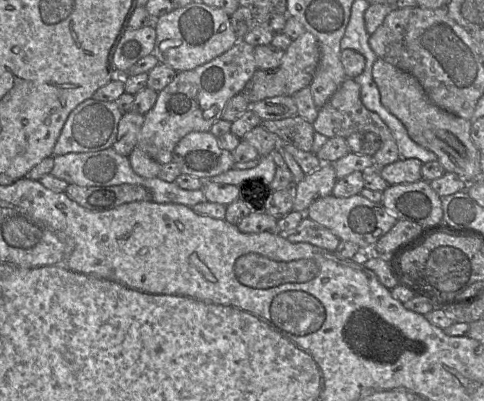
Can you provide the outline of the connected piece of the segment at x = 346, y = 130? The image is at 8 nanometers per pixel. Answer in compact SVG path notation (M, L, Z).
M346 78L328 101L319 108L316 120L312 123L315 132L327 138L347 138L357 132L371 132L381 140L379 150L372 156L375 168L382 168L400 159L394 137L378 114L368 110L360 100L360 86L351 78Z

